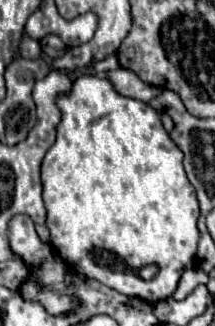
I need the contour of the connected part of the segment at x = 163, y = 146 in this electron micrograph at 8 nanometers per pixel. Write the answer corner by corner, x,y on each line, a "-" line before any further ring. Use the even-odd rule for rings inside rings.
95,75
79,77
73,83
73,91
61,95
57,105
63,113
57,127
57,141
47,151
41,167
43,201
53,247
77,273
127,297
139,297
147,303
171,297
181,273
193,267
199,241
199,203
183,171
183,153
163,129
159,113
153,107
121,97
107,79
-
145,265
157,265
159,275
151,281
141,279
137,271

